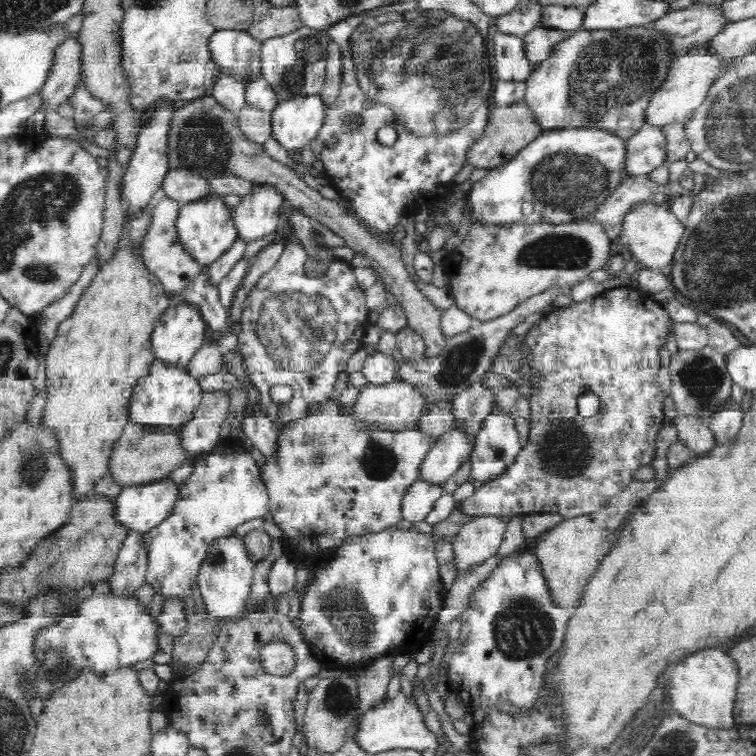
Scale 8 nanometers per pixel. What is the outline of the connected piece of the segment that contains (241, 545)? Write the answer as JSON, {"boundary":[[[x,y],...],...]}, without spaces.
{"boundary":[[[222,537],[216,539],[201,563],[197,576],[197,595],[210,617],[228,620],[245,612],[251,599],[255,562],[248,557],[244,539]]]}

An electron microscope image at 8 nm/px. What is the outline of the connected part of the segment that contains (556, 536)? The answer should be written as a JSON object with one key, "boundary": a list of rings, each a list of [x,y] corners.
{"boundary":[[[666,423],[658,431],[656,436],[656,448],[649,464],[654,468],[652,480],[638,480],[630,482],[621,492],[612,496],[609,502],[600,511],[592,512],[572,519],[565,519],[552,530],[541,536],[541,541],[536,546],[536,557],[540,559],[547,583],[555,601],[564,607],[576,607],[579,604],[582,590],[599,566],[602,558],[612,551],[618,538],[620,526],[626,522],[630,513],[648,496],[652,495],[661,485],[668,480],[672,469],[667,461],[667,452],[673,444],[679,442],[679,434],[674,424]]]}

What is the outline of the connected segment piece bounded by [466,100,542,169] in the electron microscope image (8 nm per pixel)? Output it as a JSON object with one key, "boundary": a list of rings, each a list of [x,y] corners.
{"boundary":[[[520,101],[503,107],[494,107],[488,112],[486,126],[481,136],[468,148],[466,164],[474,168],[492,169],[502,162],[512,159],[526,144],[532,143],[542,132],[538,123],[534,121],[532,111]]]}

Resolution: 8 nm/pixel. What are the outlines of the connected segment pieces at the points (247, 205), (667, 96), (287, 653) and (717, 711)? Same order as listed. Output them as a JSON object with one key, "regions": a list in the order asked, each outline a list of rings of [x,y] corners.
{"regions":[[[[258,186],[230,211],[238,239],[246,244],[264,236],[270,240],[278,228],[278,217],[283,205],[282,197],[276,193],[276,189]]],[[[698,49],[693,53],[671,57],[671,64],[662,85],[650,96],[644,108],[644,124],[663,127],[672,123],[686,124],[696,106],[704,100],[706,92],[719,78],[722,69],[718,57],[707,54],[707,50]]],[[[276,641],[265,643],[259,652],[262,666],[272,675],[289,675],[295,667],[295,654],[290,643]]],[[[704,648],[690,652],[682,662],[674,666],[672,682],[668,686],[671,709],[700,724],[714,728],[730,728],[734,720],[733,704],[740,680],[738,663],[718,648]]]]}

